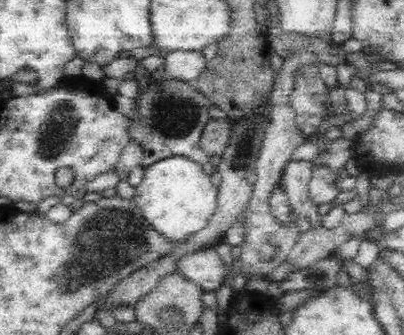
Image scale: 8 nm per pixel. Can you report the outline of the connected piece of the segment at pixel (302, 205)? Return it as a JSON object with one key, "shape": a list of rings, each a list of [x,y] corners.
{"shape":[[[287,159],[281,167],[279,180],[288,201],[296,213],[308,218],[313,227],[319,227],[321,216],[308,198],[308,183],[312,176],[312,165],[307,159]]]}

